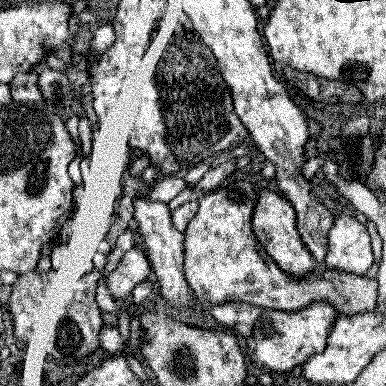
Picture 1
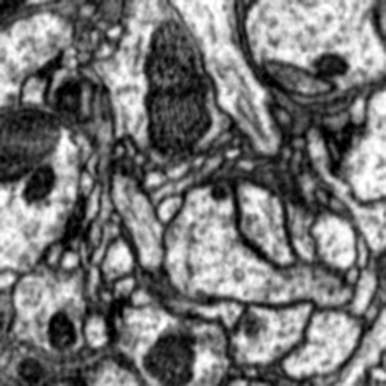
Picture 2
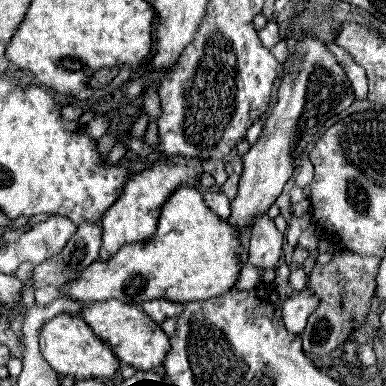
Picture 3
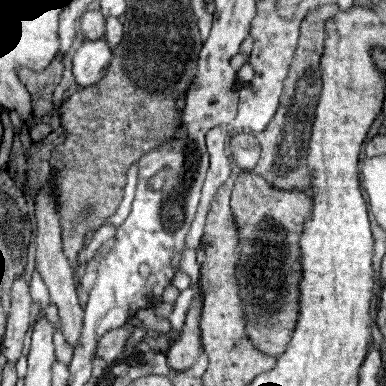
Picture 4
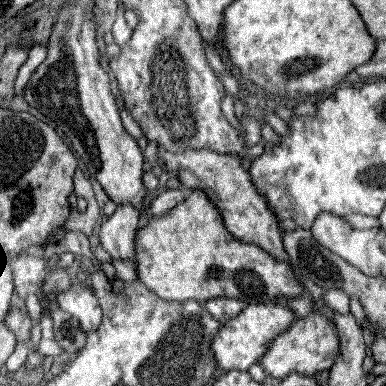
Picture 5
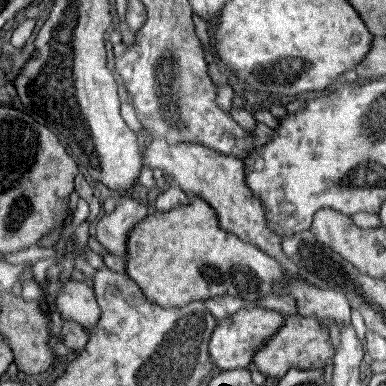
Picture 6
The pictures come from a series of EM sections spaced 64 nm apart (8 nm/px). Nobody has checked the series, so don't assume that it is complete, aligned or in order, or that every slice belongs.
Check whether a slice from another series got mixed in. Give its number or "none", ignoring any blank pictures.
4

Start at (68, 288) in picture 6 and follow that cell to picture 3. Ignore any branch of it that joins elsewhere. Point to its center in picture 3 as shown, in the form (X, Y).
(295, 310)

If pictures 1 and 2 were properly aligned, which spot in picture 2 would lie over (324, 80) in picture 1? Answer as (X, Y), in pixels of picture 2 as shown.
(305, 74)

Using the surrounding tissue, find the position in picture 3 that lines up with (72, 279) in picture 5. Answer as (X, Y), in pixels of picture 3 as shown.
(313, 279)

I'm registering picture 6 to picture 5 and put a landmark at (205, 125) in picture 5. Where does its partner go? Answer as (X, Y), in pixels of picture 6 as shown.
(205, 125)

